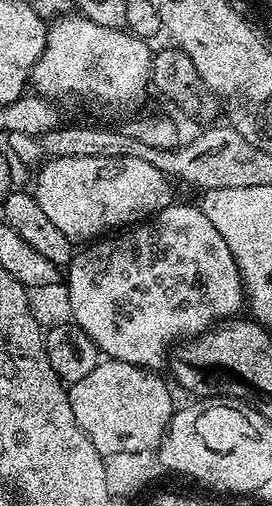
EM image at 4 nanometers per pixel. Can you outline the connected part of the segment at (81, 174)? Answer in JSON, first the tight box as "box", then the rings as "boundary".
{"box":[33,156,173,242],"boundary":[[[56,156],[48,159],[39,170],[33,187],[35,200],[41,210],[45,210],[49,222],[53,222],[53,226],[57,226],[57,230],[61,230],[61,234],[68,236],[72,242],[91,242],[104,234],[134,226],[173,202],[172,181],[157,170],[157,166],[141,162],[141,158]]]}

